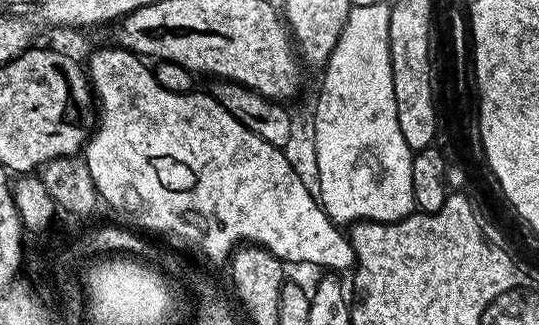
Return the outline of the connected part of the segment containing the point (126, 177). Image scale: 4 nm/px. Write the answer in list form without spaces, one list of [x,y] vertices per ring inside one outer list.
[[[122,48],[115,50],[99,50],[89,62],[89,81],[94,97],[97,99],[97,125],[90,138],[87,139],[85,147],[85,161],[89,168],[89,176],[93,176],[93,184],[97,188],[100,199],[111,206],[116,206],[119,210],[124,210],[127,214],[135,217],[135,222],[140,231],[153,232],[156,230],[159,234],[164,234],[176,247],[189,252],[192,250],[195,254],[200,254],[203,258],[208,258],[211,262],[226,263],[230,259],[233,251],[244,245],[264,246],[273,256],[277,256],[284,264],[291,262],[308,262],[311,266],[321,267],[327,272],[350,271],[355,265],[355,253],[351,247],[351,239],[346,233],[343,234],[338,225],[331,221],[331,217],[323,211],[319,205],[319,199],[309,194],[308,189],[301,184],[300,177],[293,168],[289,166],[289,161],[283,155],[280,147],[273,144],[265,144],[261,136],[253,136],[245,124],[233,120],[233,116],[221,104],[212,98],[210,93],[192,92],[189,94],[178,94],[169,92],[157,84],[152,67],[138,54],[132,54],[131,51]]]

